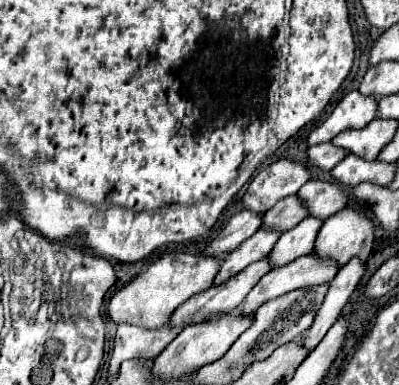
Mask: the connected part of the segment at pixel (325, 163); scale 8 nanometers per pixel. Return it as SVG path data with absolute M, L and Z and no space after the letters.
M330 142L328 144L316 144L316 146L310 146L306 156L308 156L308 162L318 166L320 170L332 170L332 166L336 166L336 162L340 162L348 152L332 146Z

